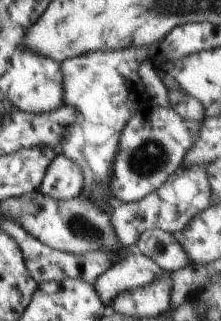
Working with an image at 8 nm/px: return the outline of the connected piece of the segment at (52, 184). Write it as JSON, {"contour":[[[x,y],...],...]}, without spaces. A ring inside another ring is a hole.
{"contour":[[[58,152],[48,166],[38,191],[56,201],[71,200],[81,196],[82,185],[84,185],[82,169],[66,155]]]}

